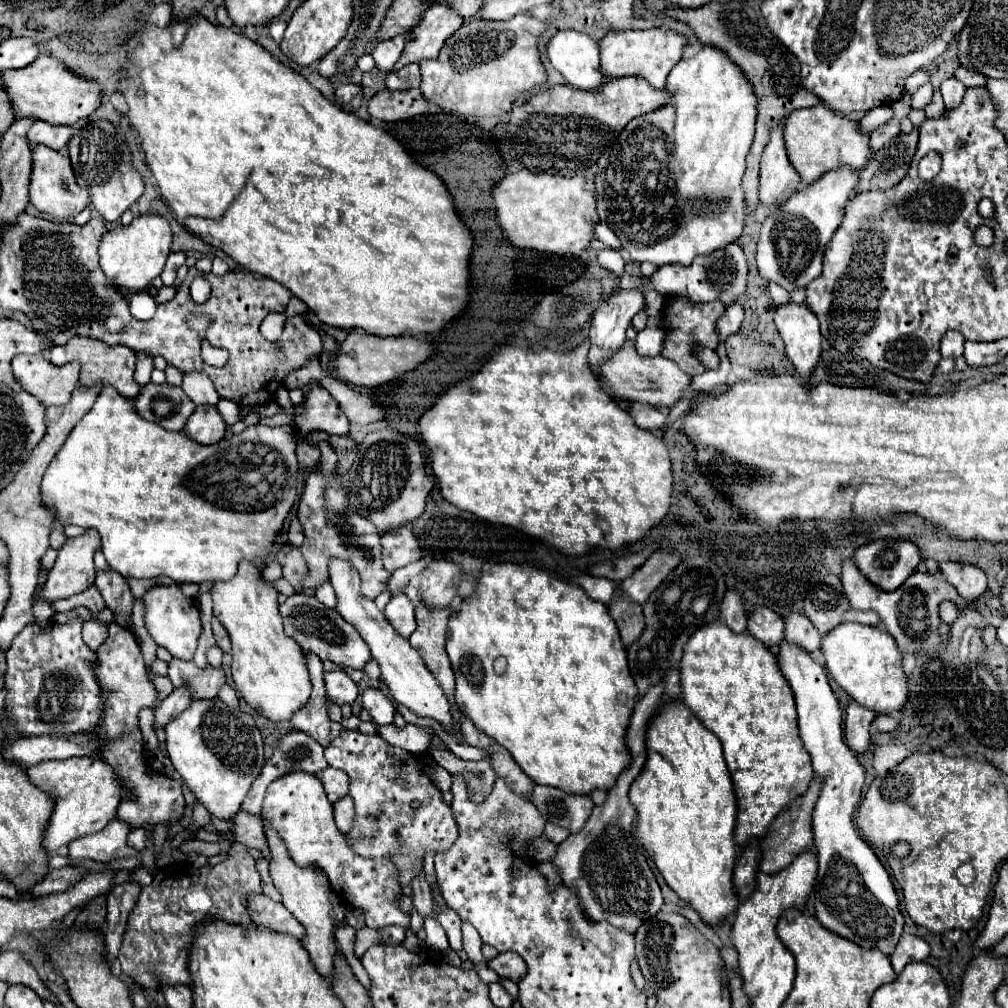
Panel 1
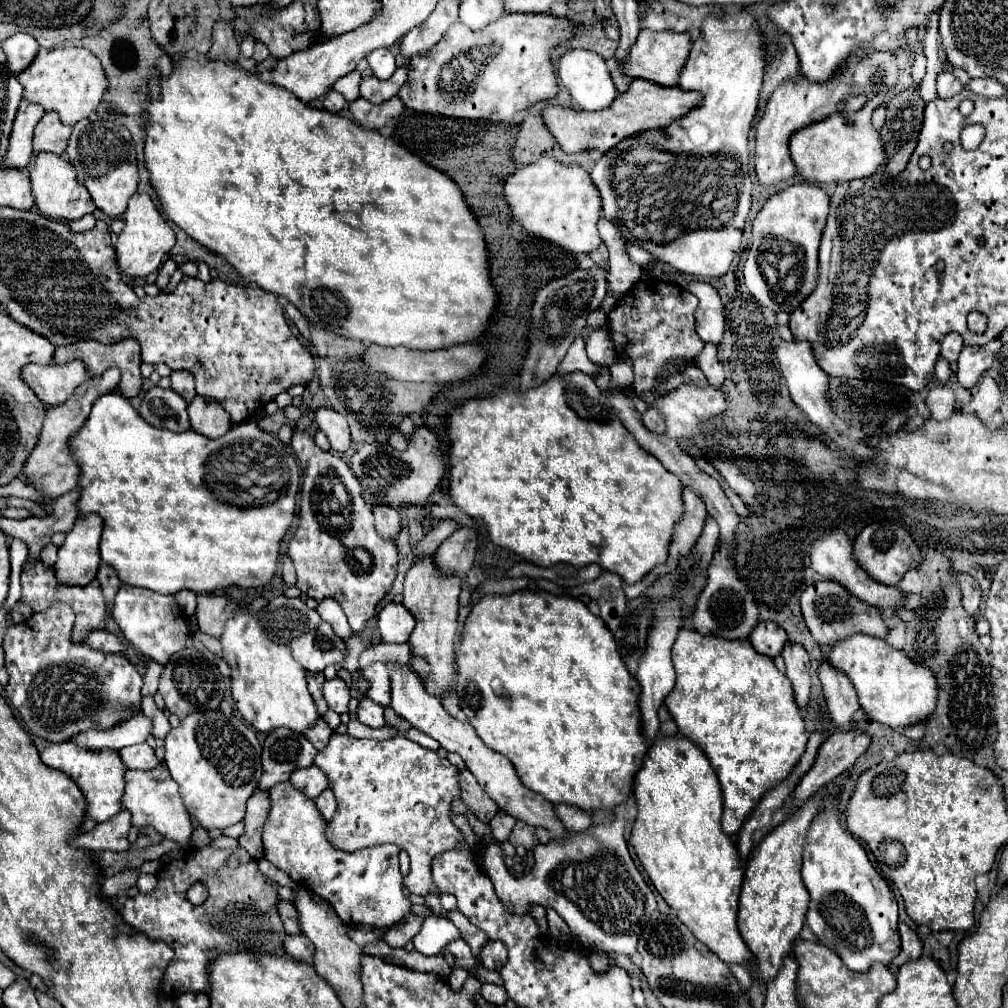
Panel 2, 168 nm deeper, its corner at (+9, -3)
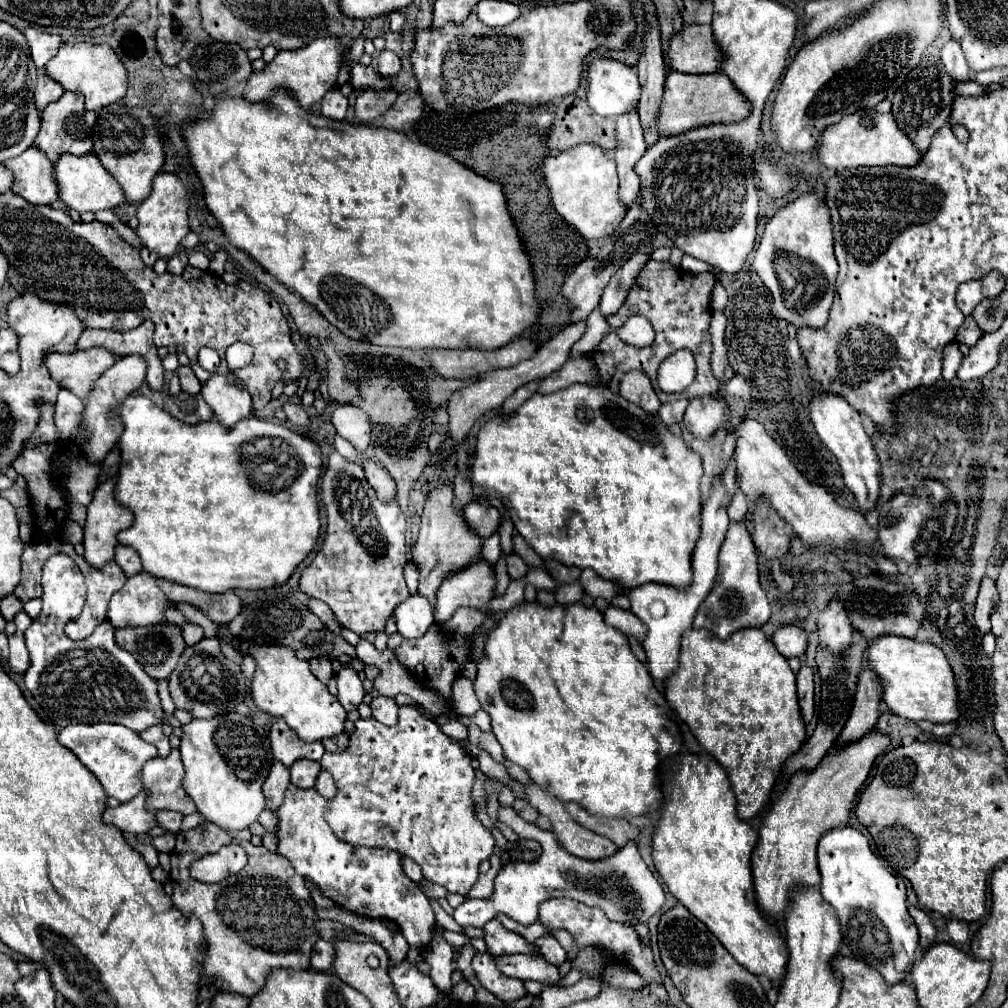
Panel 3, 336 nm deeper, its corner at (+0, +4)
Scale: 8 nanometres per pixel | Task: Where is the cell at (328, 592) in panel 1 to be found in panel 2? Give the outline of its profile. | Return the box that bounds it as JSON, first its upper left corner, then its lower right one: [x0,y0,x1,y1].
[317,597,351,639]

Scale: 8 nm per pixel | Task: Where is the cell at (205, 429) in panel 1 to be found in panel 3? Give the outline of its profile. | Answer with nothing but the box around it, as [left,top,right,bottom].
[202,374,252,428]

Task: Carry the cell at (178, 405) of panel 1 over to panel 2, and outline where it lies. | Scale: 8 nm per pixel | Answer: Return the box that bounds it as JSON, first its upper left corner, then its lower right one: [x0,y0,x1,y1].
[139,387,189,433]

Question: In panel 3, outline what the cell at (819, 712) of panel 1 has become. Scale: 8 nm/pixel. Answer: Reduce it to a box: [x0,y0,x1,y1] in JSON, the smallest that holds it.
[818,826,918,984]

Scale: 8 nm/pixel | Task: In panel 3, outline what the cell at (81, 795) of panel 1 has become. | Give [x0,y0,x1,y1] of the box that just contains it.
[58,724,156,802]

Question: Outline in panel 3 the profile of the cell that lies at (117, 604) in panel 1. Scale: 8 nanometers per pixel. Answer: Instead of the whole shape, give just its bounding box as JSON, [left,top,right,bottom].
[116,544,142,578]

